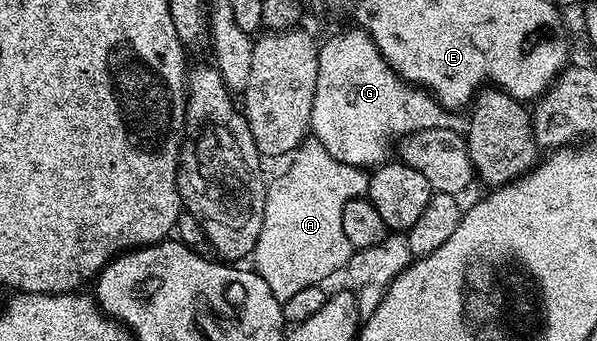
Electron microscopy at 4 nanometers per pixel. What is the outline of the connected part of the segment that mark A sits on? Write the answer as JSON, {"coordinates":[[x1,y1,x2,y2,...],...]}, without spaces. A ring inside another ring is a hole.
{"coordinates":[[315,138,305,139,291,160,292,165,276,181,268,184,262,234,258,234,254,253,255,272,282,302,306,286,323,285,327,276,334,275,339,268,341,271,347,265,354,249,350,238,346,238,342,230,342,210,348,200,359,199,367,193,369,177,365,169,350,166,331,156,326,146,319,144]]}

